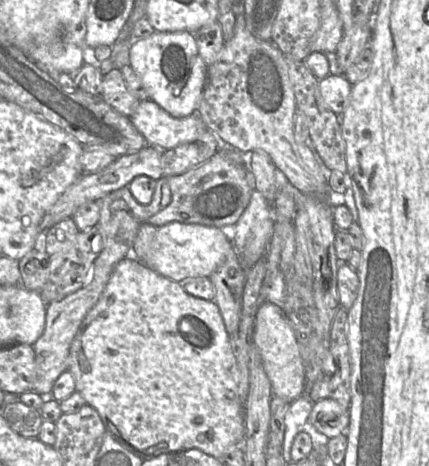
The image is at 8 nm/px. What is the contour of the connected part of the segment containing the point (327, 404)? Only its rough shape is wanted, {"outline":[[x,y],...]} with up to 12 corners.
{"outline":[[331,398],[314,402],[308,418],[328,439],[346,435],[349,410]]}

